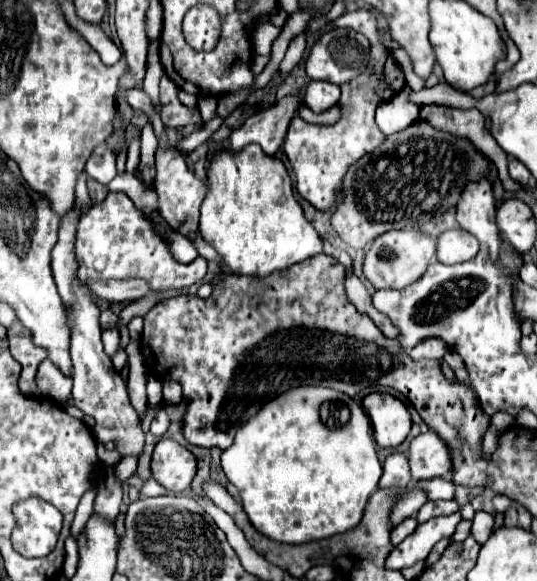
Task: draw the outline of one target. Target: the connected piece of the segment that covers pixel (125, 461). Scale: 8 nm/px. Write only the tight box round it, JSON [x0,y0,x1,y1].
[115,457,139,481]

